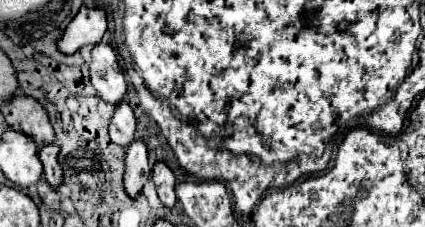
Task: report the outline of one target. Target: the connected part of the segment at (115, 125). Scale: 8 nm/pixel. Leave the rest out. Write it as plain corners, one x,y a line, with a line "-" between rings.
125,100
115,106
115,114
109,122
109,136
119,146
129,146
135,138
135,114

